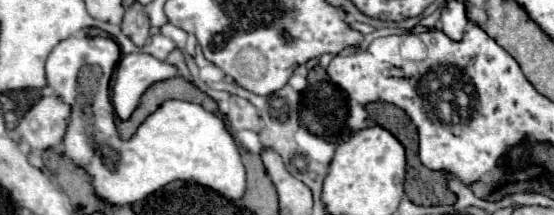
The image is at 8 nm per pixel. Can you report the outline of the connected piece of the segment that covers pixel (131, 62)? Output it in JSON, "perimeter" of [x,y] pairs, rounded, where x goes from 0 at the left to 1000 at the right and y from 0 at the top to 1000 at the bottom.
{"perimeter":[[[220,251],[206,326],[202,493],[217,558],[231,558],[245,512],[260,419],[278,381],[321,353],[321,326],[267,251]]]}

